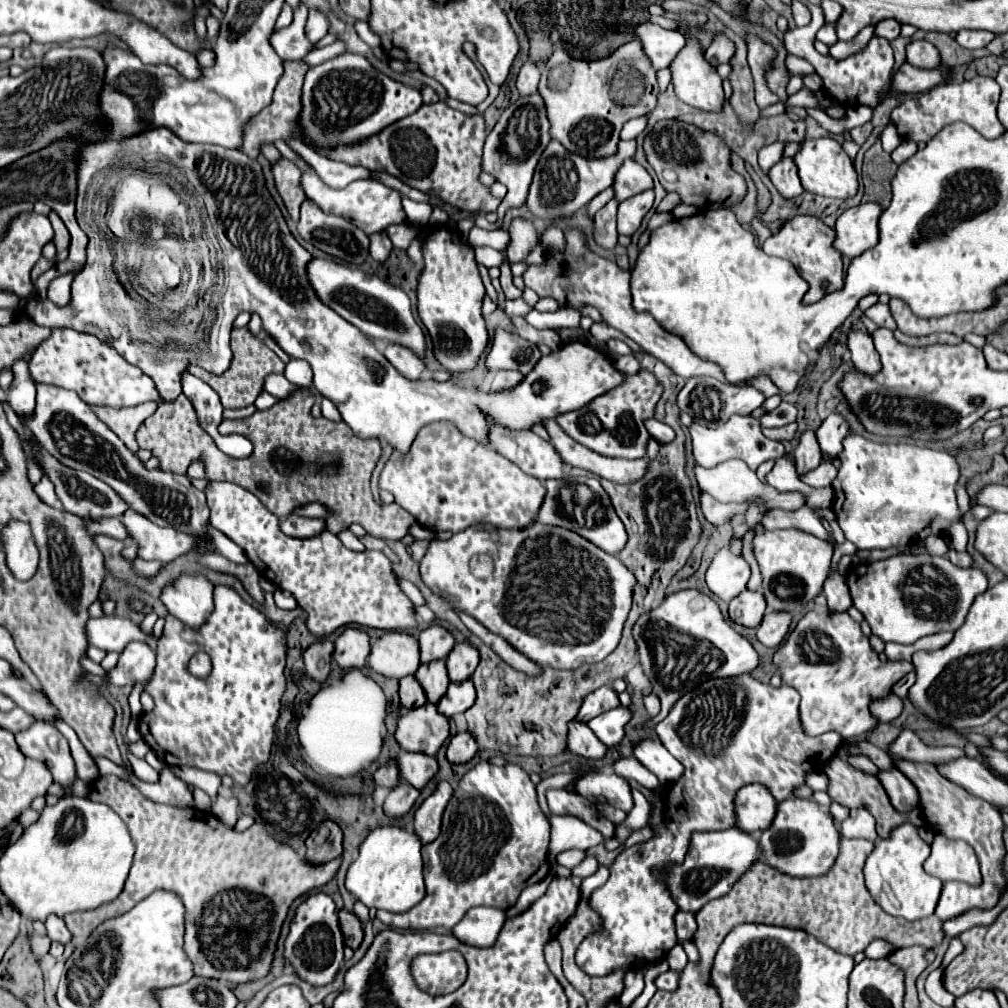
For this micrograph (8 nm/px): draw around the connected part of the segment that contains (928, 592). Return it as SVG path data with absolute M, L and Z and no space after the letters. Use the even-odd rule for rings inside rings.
M920 553L920 555L892 555L888 559L880 559L874 563L858 563L854 569L846 573L846 585L850 589L854 607L864 615L864 619L868 621L876 637L880 637L884 643L894 641L894 643L910 645L924 635L958 631L964 625L976 595L988 589L988 579L986 573L980 569L974 567L962 569L950 563L948 557Z

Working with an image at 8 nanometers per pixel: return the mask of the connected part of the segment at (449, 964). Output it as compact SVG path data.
M456 951L418 955L412 961L412 975L418 987L430 995L452 993L466 979L466 961Z

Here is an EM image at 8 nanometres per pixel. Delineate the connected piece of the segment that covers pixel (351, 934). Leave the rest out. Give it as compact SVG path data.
M342 909L342 911L338 913L338 917L340 917L340 927L342 927L342 933L344 933L346 945L352 947L352 949L358 949L358 945L360 945L362 939L364 939L364 931L362 931L360 919L358 919L354 913L346 911L346 909Z

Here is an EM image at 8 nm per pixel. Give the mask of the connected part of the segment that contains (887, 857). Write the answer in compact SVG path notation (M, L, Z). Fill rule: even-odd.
M908 823L894 827L886 839L878 839L874 843L874 851L870 853L864 865L864 877L870 895L886 913L908 921L916 921L934 913L942 881L924 871L922 865L928 859L928 855L930 845L924 839L920 839L918 829Z

